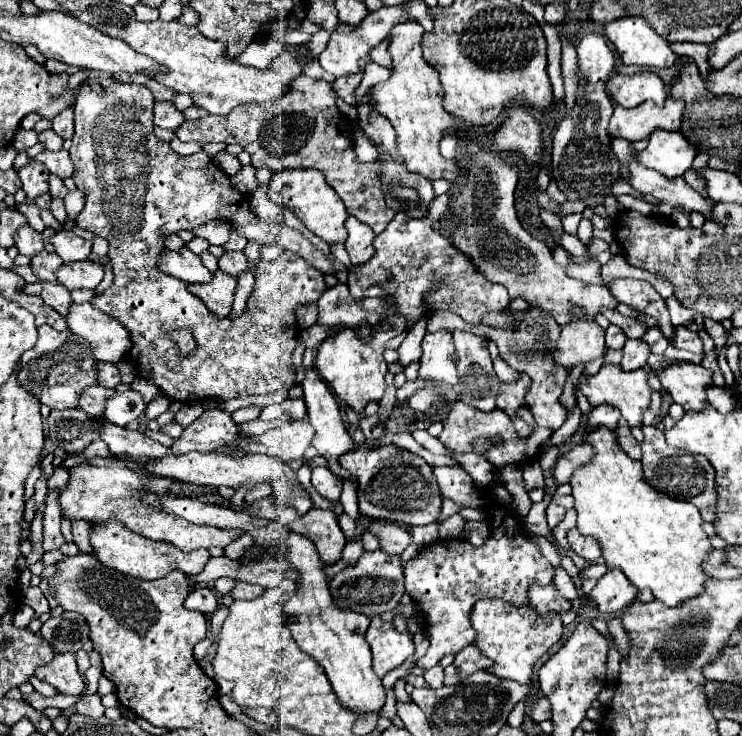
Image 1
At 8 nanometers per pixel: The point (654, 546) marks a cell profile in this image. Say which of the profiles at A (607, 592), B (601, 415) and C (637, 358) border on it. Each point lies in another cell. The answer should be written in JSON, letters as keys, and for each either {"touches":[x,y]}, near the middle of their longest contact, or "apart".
{"A":{"touches":[626,576]},"B":{"touches":[603,425]},"C":"apart"}

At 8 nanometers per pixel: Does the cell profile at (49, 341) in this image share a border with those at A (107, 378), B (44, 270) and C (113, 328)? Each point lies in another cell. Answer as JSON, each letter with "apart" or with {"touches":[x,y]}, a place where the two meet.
{"A":{"touches":[95,372]},"B":"apart","C":{"touches":[84,340]}}

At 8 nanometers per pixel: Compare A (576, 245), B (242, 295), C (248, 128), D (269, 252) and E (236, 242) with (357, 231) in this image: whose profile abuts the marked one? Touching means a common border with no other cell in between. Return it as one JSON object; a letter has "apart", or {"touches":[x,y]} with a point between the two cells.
{"A":"apart","B":"apart","C":{"touches":[364,222]},"D":"apart","E":"apart"}

